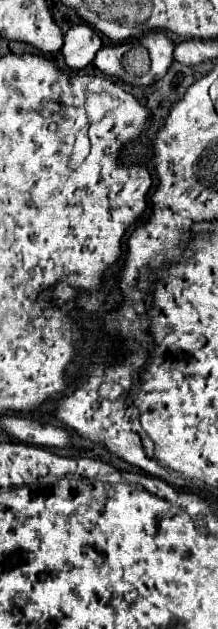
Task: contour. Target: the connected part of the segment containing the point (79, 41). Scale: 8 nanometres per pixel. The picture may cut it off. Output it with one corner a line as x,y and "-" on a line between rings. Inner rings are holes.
80,23
66,31
62,55
70,69
84,69
88,63
94,61
100,47
102,47
100,35
94,29
90,29
90,25

